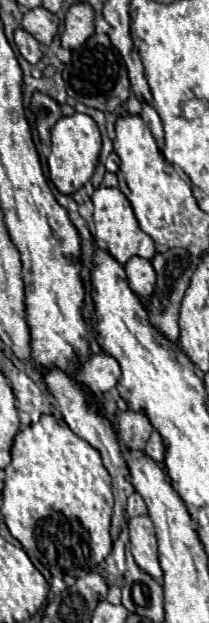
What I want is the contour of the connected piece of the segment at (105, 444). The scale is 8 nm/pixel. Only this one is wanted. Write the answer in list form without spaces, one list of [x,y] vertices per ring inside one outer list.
[[[52,369],[50,373],[44,375],[44,381],[46,381],[46,385],[50,387],[50,391],[52,391],[52,395],[54,395],[54,403],[56,403],[56,407],[60,409],[60,413],[62,413],[64,421],[68,423],[68,427],[70,427],[78,437],[86,439],[92,447],[96,447],[96,449],[100,451],[102,461],[104,461],[104,467],[108,469],[108,473],[110,473],[110,477],[112,477],[112,491],[114,491],[114,501],[116,501],[116,503],[114,503],[114,515],[112,515],[112,537],[114,537],[114,541],[116,541],[120,529],[122,529],[122,527],[126,525],[126,521],[128,521],[128,517],[126,517],[126,499],[128,499],[128,495],[134,493],[134,487],[132,487],[132,483],[130,483],[128,465],[126,465],[126,461],[124,461],[124,457],[122,457],[122,453],[120,453],[120,443],[118,443],[118,439],[116,439],[112,421],[106,419],[102,413],[96,413],[96,411],[92,409],[92,405],[88,403],[88,397],[84,395],[84,391],[82,391],[72,379],[68,379],[68,375],[66,375],[64,371]]]

